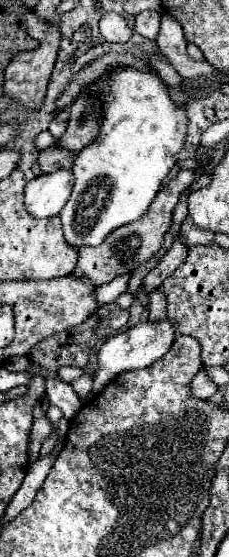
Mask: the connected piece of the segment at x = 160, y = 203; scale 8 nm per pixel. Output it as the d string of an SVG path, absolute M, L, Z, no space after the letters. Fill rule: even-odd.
M184 169L180 171L162 191L158 191L156 199L152 201L150 209L142 215L142 219L126 225L126 227L118 227L116 231L112 231L104 243L96 245L96 247L82 247L80 249L80 259L78 265L72 273L72 277L76 279L88 279L94 285L102 285L102 283L110 283L116 277L128 275L132 273L136 267L140 267L144 261L148 261L150 257L154 257L162 243L164 243L164 233L170 227L172 221L172 211L178 203L180 193L194 181L194 171L192 169ZM136 265L136 267L134 267Z

